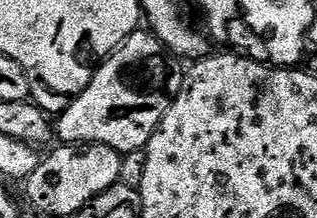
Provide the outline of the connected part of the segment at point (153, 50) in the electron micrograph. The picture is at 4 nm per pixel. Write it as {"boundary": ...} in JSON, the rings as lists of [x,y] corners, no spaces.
{"boundary":[[[139,29],[129,35],[122,46],[108,59],[103,59],[94,72],[92,81],[70,100],[70,106],[56,119],[56,135],[66,145],[108,145],[120,153],[141,151],[156,133],[160,121],[168,113],[170,104],[184,86],[184,67],[169,49],[149,30]]]}

